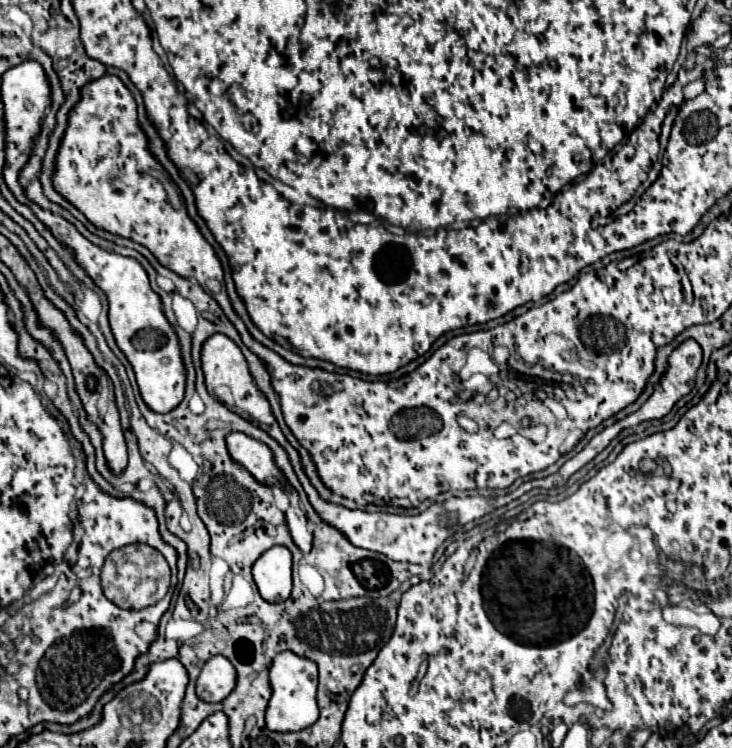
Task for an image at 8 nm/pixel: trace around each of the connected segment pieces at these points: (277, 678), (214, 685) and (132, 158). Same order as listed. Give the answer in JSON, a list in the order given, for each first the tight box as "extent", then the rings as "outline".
[{"extent":[266,650,318,732],"outline":[[[290,650],[280,652],[270,668],[270,686],[272,686],[272,698],[266,708],[266,726],[274,732],[298,732],[304,728],[310,728],[318,716],[318,704],[316,704],[316,688],[318,688],[318,666],[316,662],[302,658]]]},{"extent":[196,656,238,702],"outline":[[[212,656],[196,682],[196,694],[204,702],[220,702],[224,700],[236,686],[238,674],[232,662],[226,656]]]},{"extent":[54,76,224,290],"outline":[[[102,76],[86,84],[86,88],[82,90],[80,104],[70,112],[68,130],[58,150],[54,188],[80,212],[84,212],[92,224],[146,246],[162,266],[174,270],[184,278],[198,276],[198,282],[200,286],[204,286],[204,290],[208,290],[208,280],[218,280],[224,284],[224,270],[214,248],[206,242],[206,238],[202,236],[194,220],[186,214],[186,210],[184,214],[180,214],[172,208],[162,182],[148,174],[148,170],[156,170],[158,164],[160,162],[150,152],[148,138],[138,124],[136,100],[132,92],[124,86],[124,82],[118,76]]]}]

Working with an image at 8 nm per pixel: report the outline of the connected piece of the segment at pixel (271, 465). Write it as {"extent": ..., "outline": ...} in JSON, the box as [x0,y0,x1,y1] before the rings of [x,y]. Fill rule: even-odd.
{"extent":[226,432,282,484],"outline":[[[232,432],[226,436],[228,452],[232,460],[246,466],[246,470],[262,484],[276,484],[276,474],[282,474],[274,462],[272,450],[260,442],[250,438],[248,434]]]}

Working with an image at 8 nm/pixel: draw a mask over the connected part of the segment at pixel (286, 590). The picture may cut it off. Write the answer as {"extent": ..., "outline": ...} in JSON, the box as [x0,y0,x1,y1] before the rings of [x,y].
{"extent":[252,546,292,602],"outline":[[[272,546],[252,568],[254,582],[268,602],[282,602],[292,592],[292,554],[286,546]]]}

